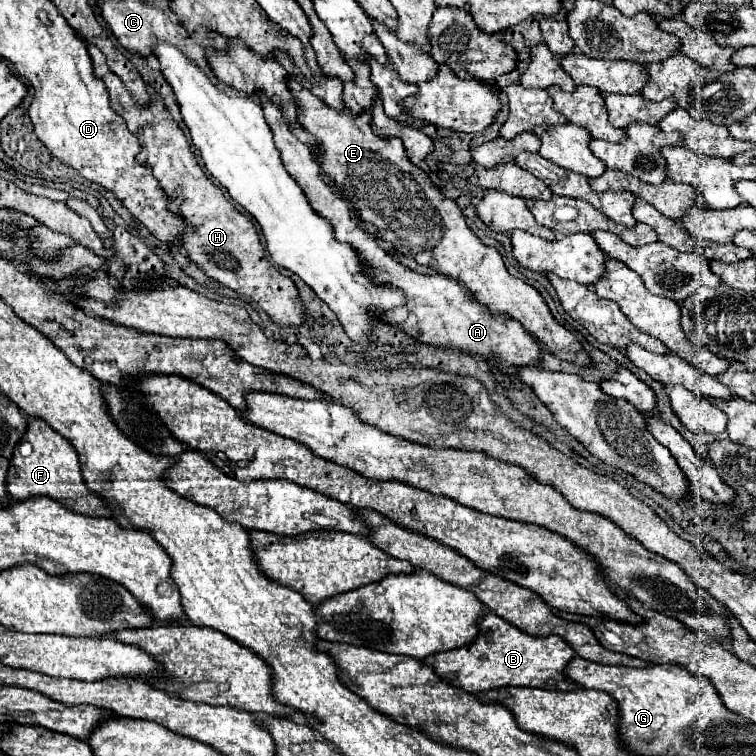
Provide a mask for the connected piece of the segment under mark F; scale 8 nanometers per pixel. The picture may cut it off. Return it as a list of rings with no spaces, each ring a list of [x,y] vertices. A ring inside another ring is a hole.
[[[28,419],[28,429],[17,452],[10,459],[6,489],[12,499],[30,499],[30,497],[50,497],[60,501],[66,509],[72,509],[90,517],[112,517],[112,509],[100,495],[86,487],[82,479],[82,469],[76,449],[60,433],[52,431],[42,419]]]

